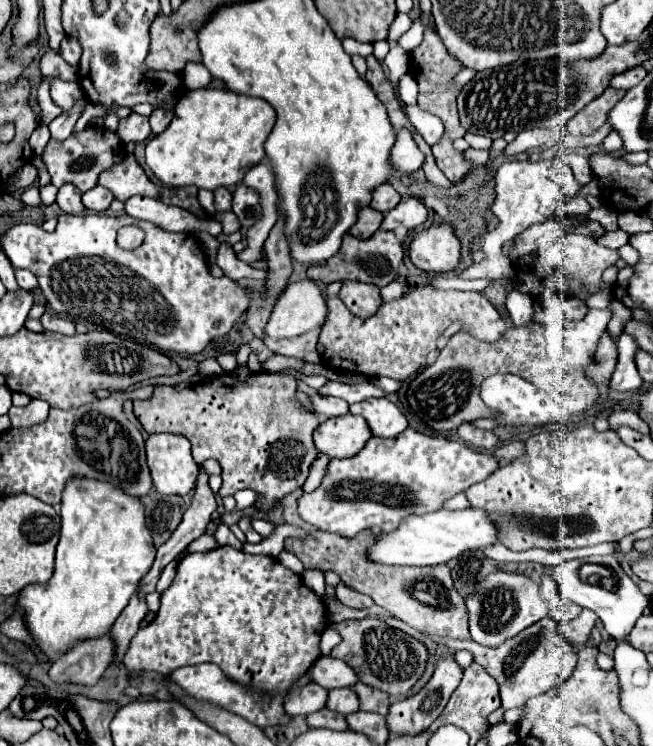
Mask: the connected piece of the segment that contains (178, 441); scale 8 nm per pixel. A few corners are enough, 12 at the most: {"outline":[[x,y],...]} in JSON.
{"outline":[[150,435],[146,455],[156,491],[186,495],[198,463],[186,437]]}

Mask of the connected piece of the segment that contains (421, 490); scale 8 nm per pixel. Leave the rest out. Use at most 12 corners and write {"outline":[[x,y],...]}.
{"outline":[[408,427],[332,459],[300,497],[354,537],[442,509],[498,459]]}

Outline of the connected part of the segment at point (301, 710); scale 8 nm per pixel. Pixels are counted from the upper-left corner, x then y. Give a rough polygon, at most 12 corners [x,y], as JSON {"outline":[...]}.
{"outline":[[308,683],[290,691],[284,709],[310,715],[326,707],[328,689]]}

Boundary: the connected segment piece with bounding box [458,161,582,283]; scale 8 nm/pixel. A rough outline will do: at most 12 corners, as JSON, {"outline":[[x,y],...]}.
{"outline":[[564,161],[496,171],[496,231],[463,279],[508,279],[502,245],[580,193]]}

